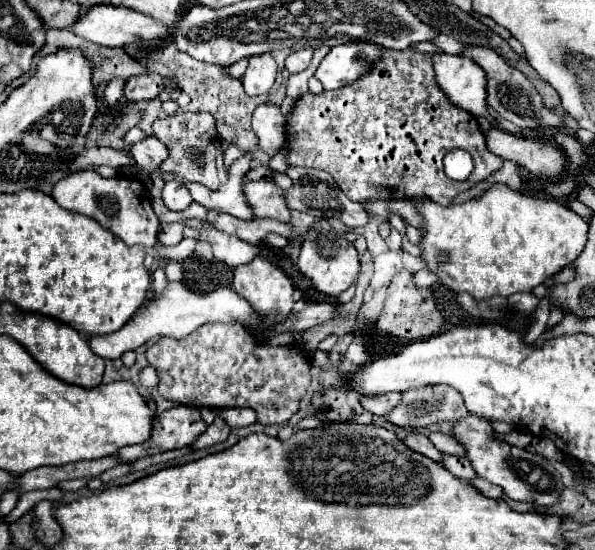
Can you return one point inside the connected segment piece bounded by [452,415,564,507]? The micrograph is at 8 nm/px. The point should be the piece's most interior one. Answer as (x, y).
(524, 476)

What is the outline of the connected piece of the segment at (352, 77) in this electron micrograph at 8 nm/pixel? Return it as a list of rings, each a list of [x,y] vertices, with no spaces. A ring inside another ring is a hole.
[[[368,41],[344,43],[330,49],[330,53],[320,61],[314,77],[324,85],[324,89],[338,89],[342,85],[352,85],[360,79],[376,61],[380,61],[384,47]]]

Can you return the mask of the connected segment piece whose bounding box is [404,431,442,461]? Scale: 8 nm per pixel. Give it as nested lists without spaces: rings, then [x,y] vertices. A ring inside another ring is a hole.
[[[410,431],[410,433],[406,435],[404,443],[406,443],[410,449],[414,449],[414,451],[418,451],[418,453],[422,453],[422,455],[434,459],[434,461],[442,461],[440,451],[430,443],[430,439],[428,439],[426,435],[422,435],[422,433],[418,433],[418,431]]]

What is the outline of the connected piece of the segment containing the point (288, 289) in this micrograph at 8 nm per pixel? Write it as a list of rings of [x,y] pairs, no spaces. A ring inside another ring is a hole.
[[[256,257],[256,259],[252,259],[248,265],[236,267],[236,269],[234,269],[232,287],[234,287],[234,291],[236,291],[238,295],[242,295],[244,299],[248,299],[250,305],[252,305],[262,317],[268,317],[270,323],[280,323],[280,321],[284,321],[284,317],[292,311],[292,305],[294,305],[292,293],[294,293],[295,287],[291,278],[286,277],[285,272],[279,266],[264,257]]]

